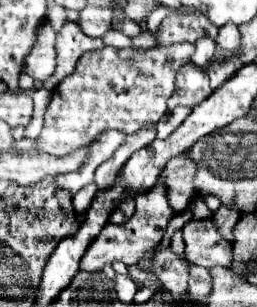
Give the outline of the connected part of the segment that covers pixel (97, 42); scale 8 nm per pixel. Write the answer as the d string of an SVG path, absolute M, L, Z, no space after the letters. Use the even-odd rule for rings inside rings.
M67 22L57 34L55 48L57 48L57 68L53 78L43 82L45 88L55 88L65 76L69 76L75 70L77 60L85 52L101 50L105 48L105 44L101 38L89 38L87 34L83 34L83 30L75 22Z

